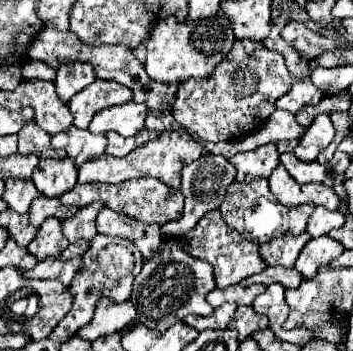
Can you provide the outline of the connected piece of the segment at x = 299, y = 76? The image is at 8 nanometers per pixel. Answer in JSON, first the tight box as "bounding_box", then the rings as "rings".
{"bounding_box":[264,16,322,114],"rings":[[[288,16],[272,18],[272,32],[264,40],[264,46],[268,50],[280,52],[286,58],[286,66],[288,66],[290,76],[292,76],[292,88],[290,88],[288,94],[284,94],[282,98],[276,100],[276,108],[296,114],[300,108],[304,108],[308,104],[316,106],[322,100],[322,92],[318,88],[314,88],[312,82],[310,82],[310,66],[308,66],[308,62],[300,60],[294,46],[288,44],[280,36],[280,30],[284,28],[286,22],[288,22]]]}

